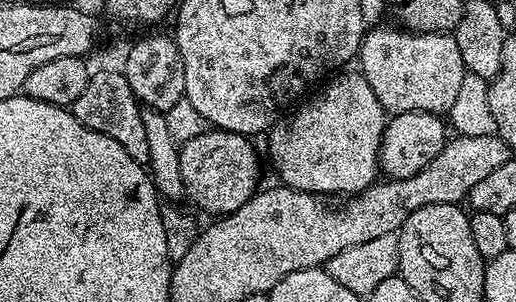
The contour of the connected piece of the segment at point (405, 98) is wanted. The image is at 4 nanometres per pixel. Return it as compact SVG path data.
M394 26L367 29L362 48L356 55L357 61L362 61L360 73L372 84L372 92L376 92L376 98L391 115L413 110L445 115L456 101L460 83L468 73L464 56L460 56L460 44L456 44L450 32L415 34Z

